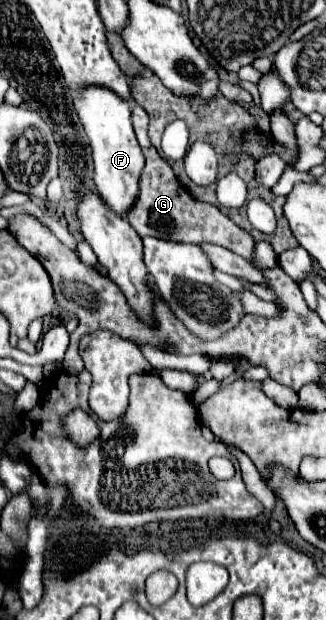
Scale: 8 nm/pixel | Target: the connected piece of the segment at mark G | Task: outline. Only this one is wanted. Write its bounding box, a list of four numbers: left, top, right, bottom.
[127,105,253,259]

